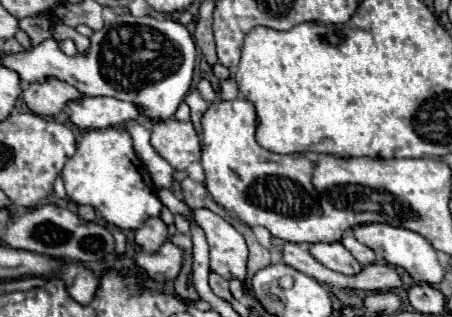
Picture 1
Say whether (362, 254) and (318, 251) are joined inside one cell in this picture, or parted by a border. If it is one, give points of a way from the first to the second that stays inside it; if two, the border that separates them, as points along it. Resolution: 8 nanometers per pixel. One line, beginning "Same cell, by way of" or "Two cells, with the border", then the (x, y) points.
Two cells, with the border (341, 242), (352, 253), (354, 259), (363, 266)

